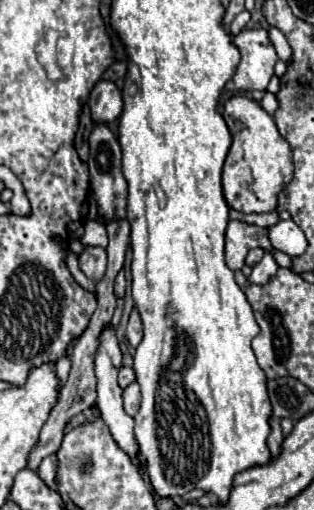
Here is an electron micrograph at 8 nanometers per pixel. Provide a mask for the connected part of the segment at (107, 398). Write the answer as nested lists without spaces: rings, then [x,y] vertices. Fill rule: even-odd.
[[[109,325],[109,329],[105,329],[105,333],[101,333],[101,345],[97,347],[97,357],[95,357],[95,377],[97,377],[97,409],[101,411],[103,421],[107,423],[107,427],[111,429],[113,439],[117,441],[117,445],[131,457],[135,459],[137,455],[137,443],[133,437],[133,417],[129,417],[123,411],[123,399],[121,399],[121,387],[117,385],[117,371],[121,367],[121,347],[119,347],[119,339],[115,333],[115,327]]]

